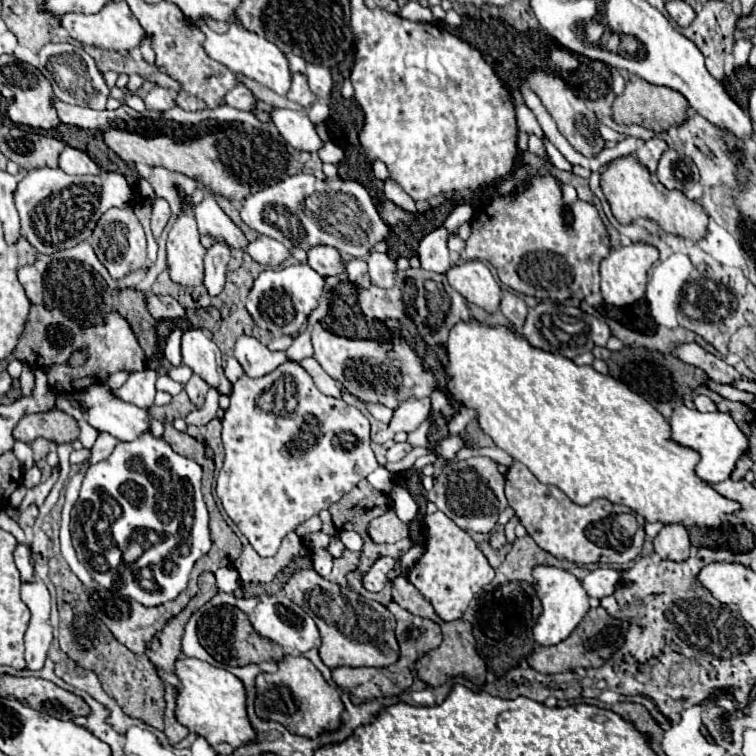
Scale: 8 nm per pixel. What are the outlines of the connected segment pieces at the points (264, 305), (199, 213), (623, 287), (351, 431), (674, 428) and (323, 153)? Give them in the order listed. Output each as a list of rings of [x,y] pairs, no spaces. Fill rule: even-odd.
[[[306,263],[266,269],[254,279],[254,285],[246,297],[246,309],[260,329],[272,333],[296,333],[304,317],[308,317],[316,309],[322,289],[324,277],[318,275],[314,269],[310,269],[310,265]]]
[[[208,193],[204,197],[204,201],[194,207],[194,215],[196,215],[198,231],[202,235],[210,235],[218,241],[226,241],[230,247],[240,247],[240,249],[246,247],[246,239],[244,239],[242,231],[218,207],[214,195]]]
[[[636,241],[628,247],[614,249],[606,259],[602,259],[599,267],[600,277],[602,277],[600,287],[602,287],[604,301],[614,307],[624,307],[624,305],[630,305],[638,299],[642,299],[644,291],[646,291],[648,269],[652,267],[652,263],[656,259],[658,259],[658,249],[646,241]]]
[[[286,361],[272,373],[258,379],[242,375],[232,385],[230,407],[222,417],[222,443],[226,459],[224,467],[218,473],[216,493],[228,517],[234,521],[234,525],[250,541],[260,557],[276,555],[282,539],[288,533],[296,531],[310,517],[340,501],[344,493],[356,487],[358,481],[366,479],[378,467],[378,461],[370,447],[370,423],[362,415],[362,411],[350,407],[342,399],[324,395],[314,385],[312,377],[296,361]],[[314,421],[320,429],[314,445],[310,445],[306,451],[298,449],[296,453],[290,453],[288,447],[294,439],[298,439],[300,427]]]
[[[680,405],[672,411],[672,417],[668,419],[668,423],[670,423],[672,441],[700,455],[700,461],[694,467],[694,473],[706,483],[718,483],[728,479],[738,457],[748,449],[746,435],[738,429],[738,425],[732,421],[728,413],[720,413],[720,411],[700,413],[698,409],[688,409],[686,405]]]
[[[324,143],[324,147],[318,151],[318,155],[324,163],[332,163],[332,165],[340,165],[340,161],[344,159],[344,151],[334,143]]]

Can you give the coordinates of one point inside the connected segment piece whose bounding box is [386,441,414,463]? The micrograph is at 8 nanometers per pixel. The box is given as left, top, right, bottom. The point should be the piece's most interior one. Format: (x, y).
(399, 451)

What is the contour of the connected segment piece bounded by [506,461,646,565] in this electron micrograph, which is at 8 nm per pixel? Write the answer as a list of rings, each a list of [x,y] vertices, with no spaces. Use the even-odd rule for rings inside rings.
[[[512,461],[506,471],[506,499],[518,521],[526,527],[528,535],[554,557],[564,557],[582,565],[628,563],[642,551],[646,521],[638,517],[630,507],[612,505],[608,499],[596,499],[590,505],[576,505],[558,487],[540,483],[520,461]],[[616,515],[632,515],[636,521],[636,531],[632,533],[630,529],[622,527]]]

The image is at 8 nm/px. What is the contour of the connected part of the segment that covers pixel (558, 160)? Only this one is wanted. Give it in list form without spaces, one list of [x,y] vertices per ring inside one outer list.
[[[544,135],[542,137],[544,139],[544,147],[546,147],[546,153],[548,153],[548,157],[550,157],[550,161],[558,167],[558,169],[564,169],[564,171],[572,171],[572,165],[564,159],[564,155],[550,143],[550,139]]]

